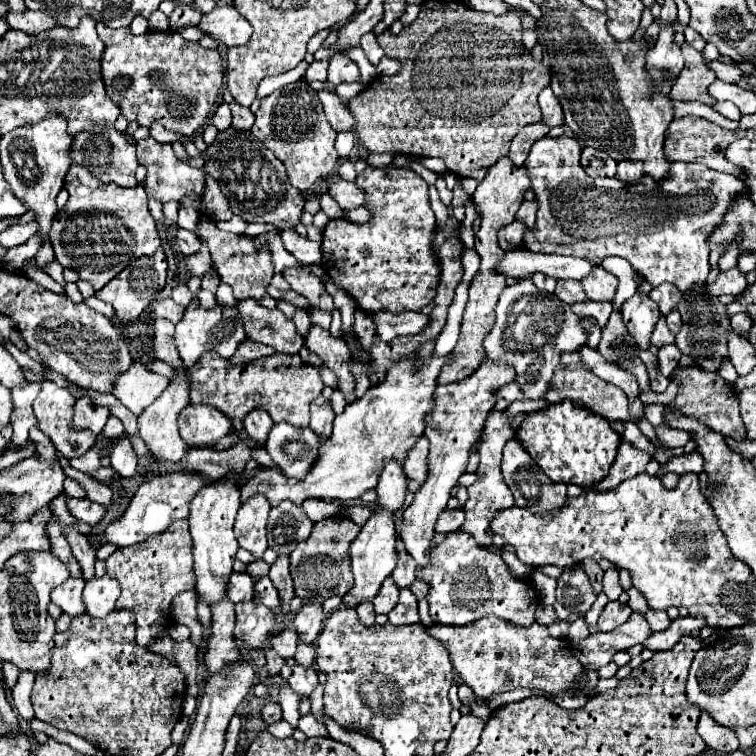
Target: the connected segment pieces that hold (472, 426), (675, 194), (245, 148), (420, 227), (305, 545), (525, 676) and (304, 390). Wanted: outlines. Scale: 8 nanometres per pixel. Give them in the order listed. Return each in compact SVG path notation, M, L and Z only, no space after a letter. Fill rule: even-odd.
M483 361L481 367L467 379L459 383L439 385L435 407L431 417L425 421L425 437L431 443L429 453L429 479L421 485L421 489L415 493L415 501L405 509L403 513L403 525L401 525L401 539L409 551L409 555L419 563L425 565L429 559L429 549L433 547L433 527L437 523L439 513L447 507L447 501L451 497L451 489L457 485L457 479L461 473L465 473L471 447L483 433L485 419L489 411L495 407L493 393L499 391L503 385L513 383L515 371L505 361Z
M543 137L533 143L531 153L525 161L531 189L537 195L537 227L525 233L523 241L529 251L555 253L571 257L609 257L617 255L631 263L631 267L643 275L653 287L661 283L673 283L679 291L689 289L693 283L705 283L709 275L709 235L723 223L725 213L739 195L749 195L749 187L733 175L717 173L701 163L673 163L669 177L655 183L649 175L641 181L627 185L613 177L613 183L595 183L579 163L581 147L575 139L563 137Z
M233 127L219 131L215 143L207 147L207 157L203 169L227 195L233 215L239 215L247 223L271 223L281 231L297 227L305 207L305 195L289 185L283 163L277 161L277 157L265 149L251 131L237 131Z
M369 165L357 175L355 185L359 185L367 195L365 207L369 209L371 219L363 225L345 219L333 219L327 223L323 231L323 265L327 275L357 301L357 307L367 313L421 311L433 301L441 277L441 263L433 249L433 233L437 229L437 221L429 205L429 185L417 173L395 165L381 169Z
M329 517L315 523L311 537L301 541L291 553L291 573L297 597L303 601L323 603L333 595L345 595L353 587L349 545L359 535L359 529L361 527L347 517Z
M485 617L481 621L475 621L473 625L465 627L447 627L447 625L431 625L429 635L445 643L451 663L463 683L467 683L473 693L479 699L489 699L491 695L499 695L505 691L513 691L517 687L531 687L531 689L543 689L547 693L565 693L573 687L573 681L577 673L581 673L583 665L577 661L571 643L567 639L553 639L547 635L547 627L533 623L531 627L517 627L509 625L507 621L499 617Z
M205 353L191 367L189 377L191 377L191 403L215 405L227 417L235 417L235 419L243 419L249 411L263 407L269 411L269 415L275 423L285 421L285 423L291 423L295 427L307 427L309 425L309 403L317 395L321 395L321 391L325 387L317 367L303 363L299 355L287 355L287 353L273 353L271 357L261 357L257 361L249 361L243 365L229 365L229 361L219 357L217 353Z

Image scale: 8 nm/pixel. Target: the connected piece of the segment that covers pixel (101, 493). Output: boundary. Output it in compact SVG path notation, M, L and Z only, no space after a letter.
M67 461L63 463L63 469L65 469L65 475L67 475L67 477L71 477L71 479L75 479L75 481L79 481L79 483L83 485L83 489L85 489L85 493L87 493L87 497L89 497L91 501L97 501L97 503L101 503L101 505L105 505L105 507L111 505L113 493L111 493L111 489L109 489L107 485L99 483L97 479L89 477L89 475L85 475L85 473L75 471L73 467L67 465Z

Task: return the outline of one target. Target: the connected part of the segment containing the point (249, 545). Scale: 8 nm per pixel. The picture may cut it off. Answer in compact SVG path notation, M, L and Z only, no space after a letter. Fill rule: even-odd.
M257 493L251 499L247 499L235 521L235 537L239 541L239 547L251 551L261 559L261 555L267 549L267 517L269 517L269 501Z

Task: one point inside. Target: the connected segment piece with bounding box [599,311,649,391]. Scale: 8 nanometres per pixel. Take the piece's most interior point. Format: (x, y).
(616, 345)

